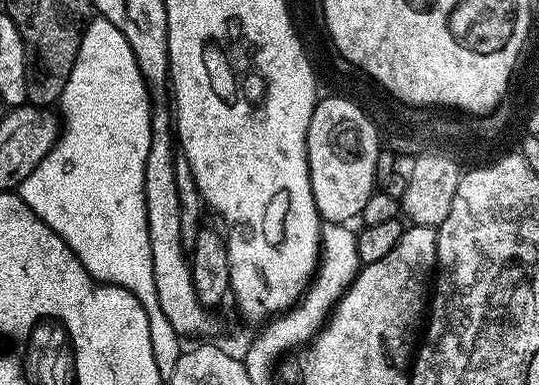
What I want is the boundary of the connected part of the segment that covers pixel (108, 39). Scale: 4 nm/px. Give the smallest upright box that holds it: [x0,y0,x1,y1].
[17,16,181,368]

